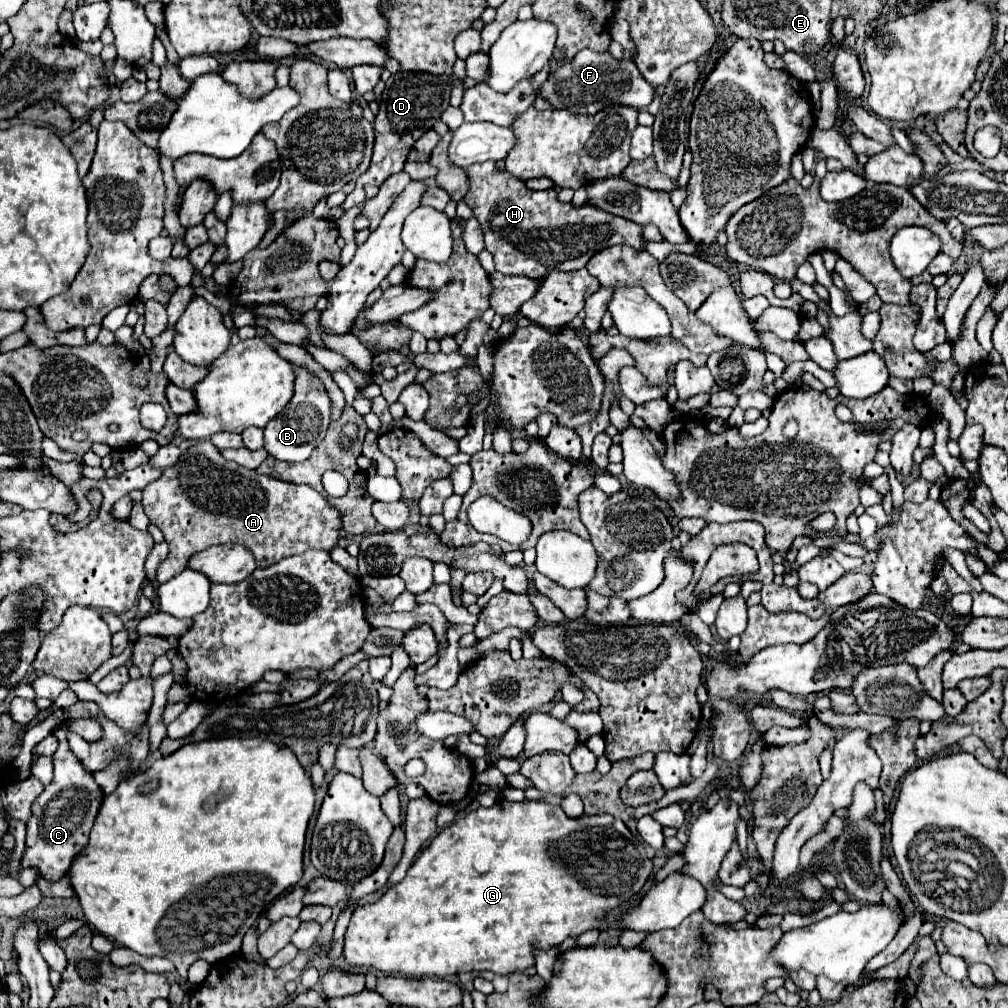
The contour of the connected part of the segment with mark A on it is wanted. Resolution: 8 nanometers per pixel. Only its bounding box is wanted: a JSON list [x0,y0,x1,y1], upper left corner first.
[143,441,341,583]

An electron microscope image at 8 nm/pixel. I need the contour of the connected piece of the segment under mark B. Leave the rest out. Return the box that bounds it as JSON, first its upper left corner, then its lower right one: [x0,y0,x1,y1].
[265,365,331,461]

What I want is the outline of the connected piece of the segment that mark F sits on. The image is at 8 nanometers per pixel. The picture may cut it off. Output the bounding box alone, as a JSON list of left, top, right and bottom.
[537,49,653,115]

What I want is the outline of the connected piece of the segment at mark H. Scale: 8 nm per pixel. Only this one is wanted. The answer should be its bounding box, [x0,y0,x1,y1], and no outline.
[465,161,643,279]

